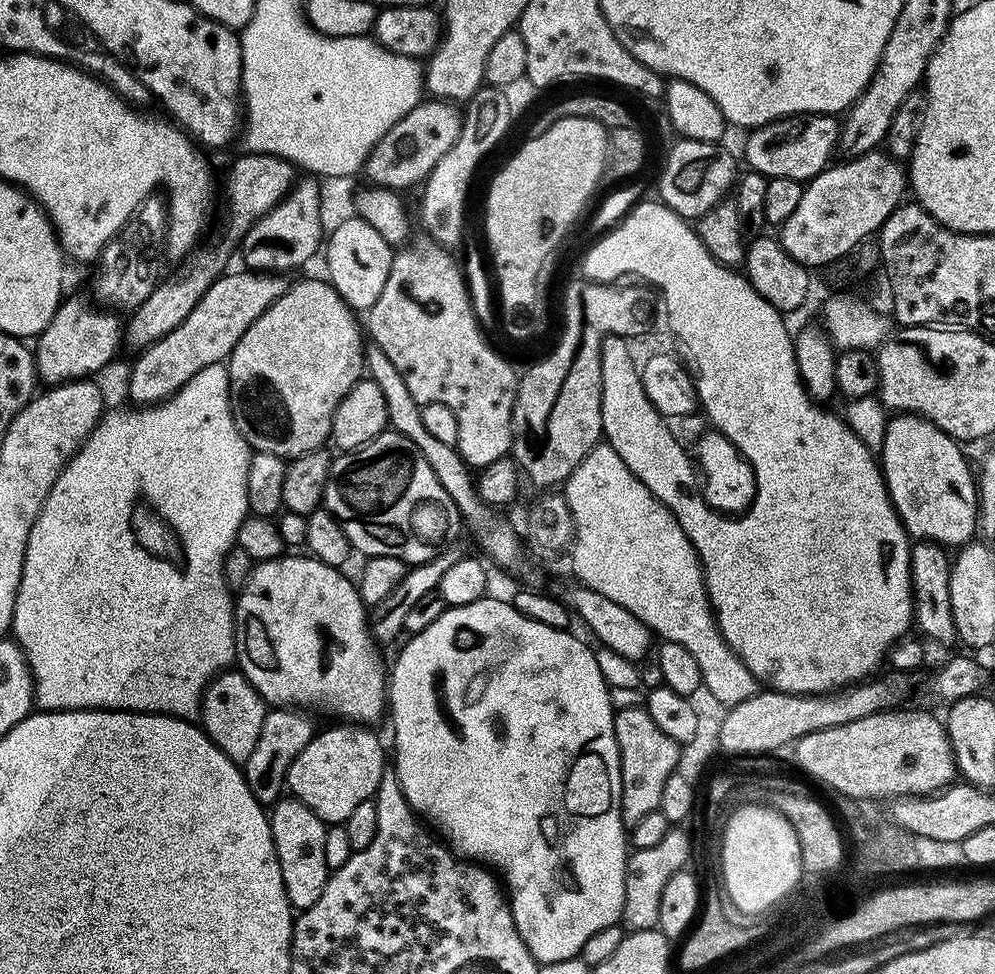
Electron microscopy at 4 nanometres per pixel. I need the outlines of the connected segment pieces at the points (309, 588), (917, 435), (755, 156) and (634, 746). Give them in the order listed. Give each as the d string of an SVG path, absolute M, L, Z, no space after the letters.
M285 554L276 560L261 560L253 567L250 578L239 589L238 599L234 604L234 619L236 621L236 660L239 671L244 673L246 679L258 690L258 694L269 706L295 706L301 710L313 710L329 712L332 716L340 716L344 722L363 721L364 712L372 708L372 704L383 705L386 700L386 660L380 657L381 649L372 635L372 629L368 626L369 613L366 605L360 597L360 589L355 583L352 584L343 576L339 567L332 567L313 558L311 555L291 556Z
M896 414L887 421L882 447L882 475L888 485L888 497L896 507L905 532L920 542L945 546L963 546L978 532L978 484L974 472L968 469L968 460L959 443L941 428L934 426L919 414Z
M823 112L785 118L764 128L753 129L747 135L744 154L747 162L766 178L786 177L807 182L833 163L841 127L841 121L835 115Z
M646 707L622 709L614 715L614 734L620 751L622 774L622 810L625 821L635 826L651 812L659 812L666 778L674 775L681 745L677 737L664 732Z

